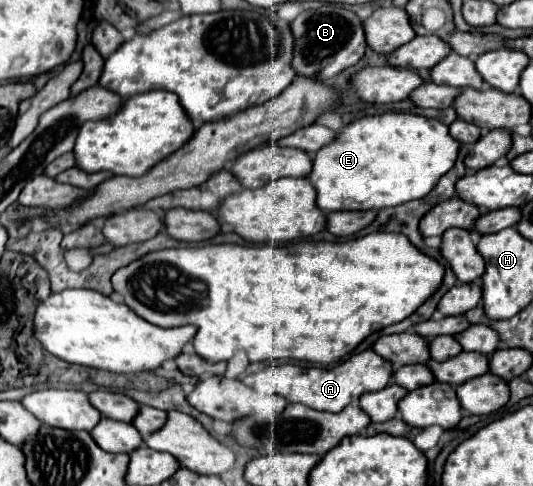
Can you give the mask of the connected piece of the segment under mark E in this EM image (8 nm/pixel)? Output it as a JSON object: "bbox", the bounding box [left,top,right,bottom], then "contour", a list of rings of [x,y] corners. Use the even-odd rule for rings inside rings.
{"bbox":[310,112,460,212],"contour":[[[386,112],[380,116],[364,116],[340,130],[338,138],[320,148],[314,156],[314,166],[310,172],[310,182],[314,184],[318,198],[316,204],[324,212],[336,210],[382,210],[390,206],[400,206],[410,200],[420,200],[428,196],[438,180],[454,166],[458,158],[460,142],[448,132],[448,126],[416,114],[406,112]]]}

